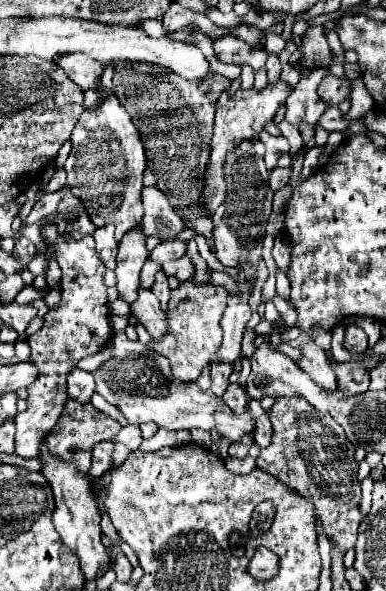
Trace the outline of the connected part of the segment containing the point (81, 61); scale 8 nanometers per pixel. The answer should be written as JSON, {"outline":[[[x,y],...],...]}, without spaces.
{"outline":[[[71,53],[71,59],[61,59],[59,67],[63,67],[65,75],[81,87],[81,91],[97,89],[101,75],[103,75],[103,63],[95,59],[87,59],[87,55]]]}

